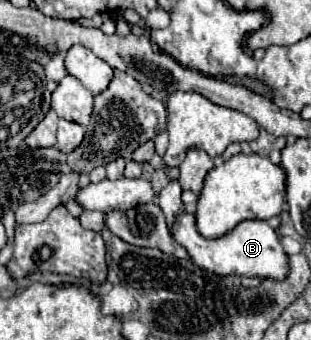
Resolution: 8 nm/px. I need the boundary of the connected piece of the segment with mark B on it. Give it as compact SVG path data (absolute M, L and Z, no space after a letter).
M185 209L179 213L173 229L173 241L187 249L191 261L201 269L215 273L215 275L247 275L247 277L271 277L271 279L285 279L289 273L287 255L283 245L279 243L279 235L267 221L241 221L229 233L217 239L205 239L195 225L195 211Z

